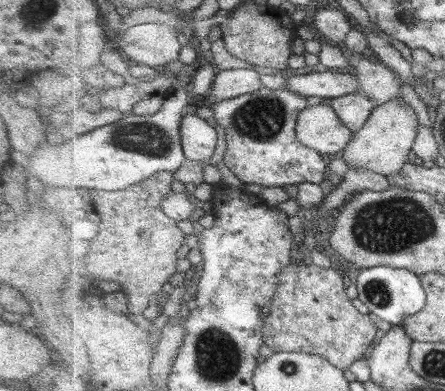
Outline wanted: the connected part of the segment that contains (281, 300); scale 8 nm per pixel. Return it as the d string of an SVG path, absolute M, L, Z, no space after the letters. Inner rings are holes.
M311 263L310 265L289 265L279 274L281 285L277 287L277 295L269 302L270 316L265 316L264 344L276 352L302 352L321 355L342 371L349 370L363 354L375 345L382 335L375 322L365 314L361 314L352 299L347 296L347 280L344 271L331 270ZM333 272L339 276L333 280Z

